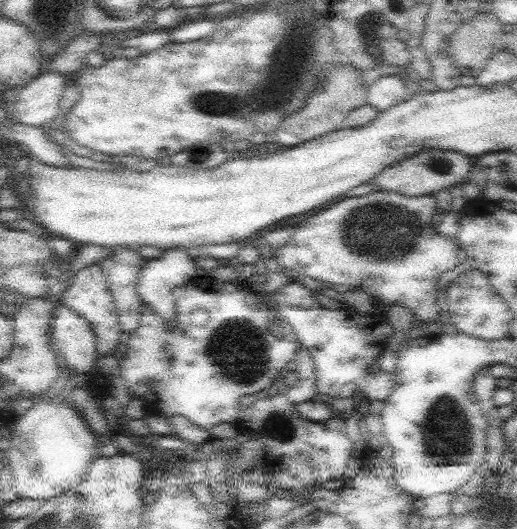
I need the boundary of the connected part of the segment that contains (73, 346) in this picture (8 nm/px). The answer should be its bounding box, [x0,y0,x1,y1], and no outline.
[51,303,98,374]

